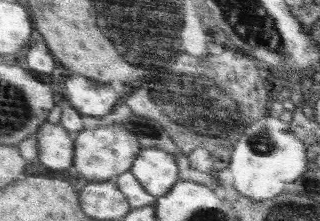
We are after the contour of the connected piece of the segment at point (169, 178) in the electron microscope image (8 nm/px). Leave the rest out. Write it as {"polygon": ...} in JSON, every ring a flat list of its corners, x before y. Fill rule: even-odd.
{"polygon":[[141,149,128,171,157,199,169,194,180,180,174,155,161,149]]}

